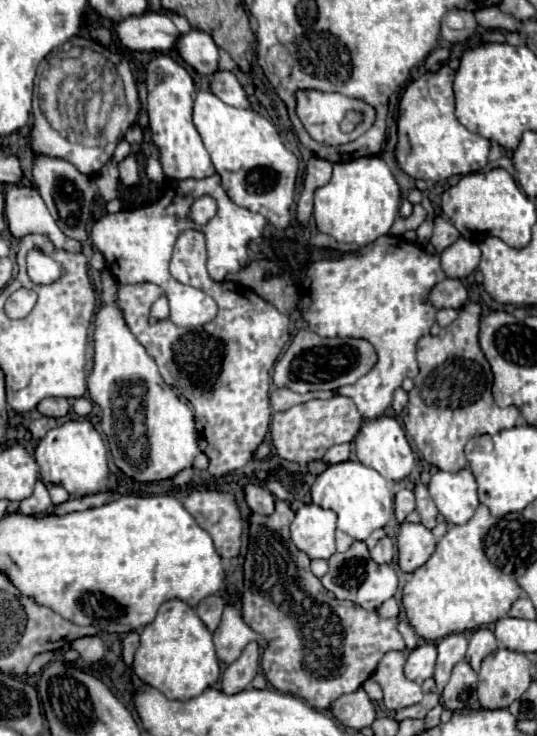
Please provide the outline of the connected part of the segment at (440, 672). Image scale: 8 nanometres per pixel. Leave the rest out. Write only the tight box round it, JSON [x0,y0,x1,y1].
[434,634,468,694]

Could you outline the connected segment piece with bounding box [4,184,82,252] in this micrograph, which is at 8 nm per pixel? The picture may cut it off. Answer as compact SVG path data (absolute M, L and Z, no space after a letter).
M4 184L4 198L6 198L6 220L8 230L14 240L22 240L28 234L42 234L46 236L56 250L66 252L80 252L82 244L74 238L68 238L54 218L50 216L42 196L32 186L22 184Z

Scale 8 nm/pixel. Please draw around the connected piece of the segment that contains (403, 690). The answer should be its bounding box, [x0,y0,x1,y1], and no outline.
[372,650,424,710]

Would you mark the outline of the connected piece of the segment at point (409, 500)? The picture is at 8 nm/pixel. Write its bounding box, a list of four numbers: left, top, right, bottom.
[396,488,416,522]

